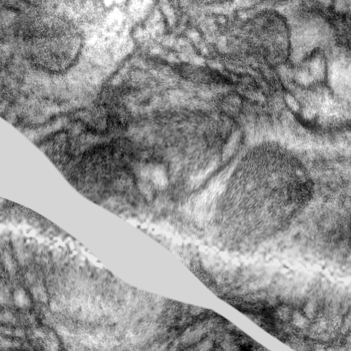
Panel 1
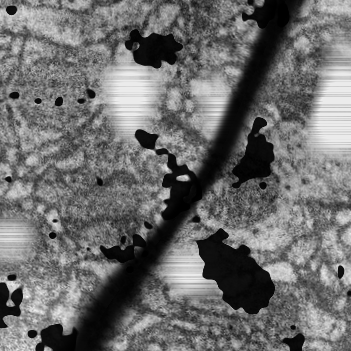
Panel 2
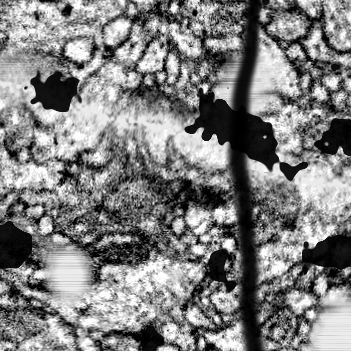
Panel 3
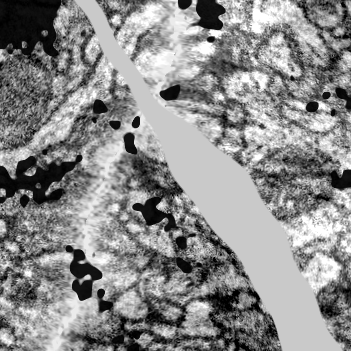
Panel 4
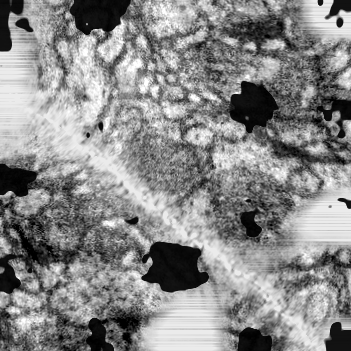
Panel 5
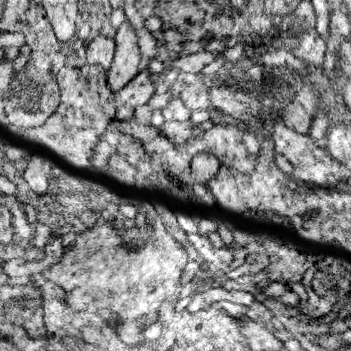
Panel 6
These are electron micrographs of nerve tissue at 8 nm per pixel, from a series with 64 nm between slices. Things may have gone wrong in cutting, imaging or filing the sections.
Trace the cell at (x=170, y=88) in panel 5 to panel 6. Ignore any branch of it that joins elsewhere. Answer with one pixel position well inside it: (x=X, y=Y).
(x=174, y=110)

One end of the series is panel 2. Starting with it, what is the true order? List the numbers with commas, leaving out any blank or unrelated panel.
2, 4, 3, 1, 6, 5

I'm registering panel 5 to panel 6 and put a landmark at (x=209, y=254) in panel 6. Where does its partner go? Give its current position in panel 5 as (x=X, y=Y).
(x=213, y=279)

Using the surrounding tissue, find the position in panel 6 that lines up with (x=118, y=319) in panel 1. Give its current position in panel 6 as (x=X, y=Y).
(x=136, y=270)

